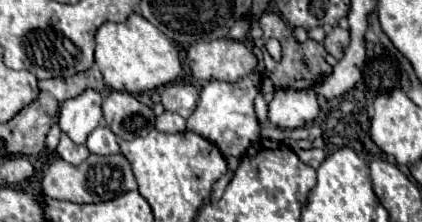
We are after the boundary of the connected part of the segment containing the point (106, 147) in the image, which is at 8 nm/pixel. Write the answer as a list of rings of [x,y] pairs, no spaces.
[[[97,126],[89,138],[87,144],[91,154],[99,154],[99,156],[109,156],[109,154],[119,154],[119,142],[117,136],[107,128],[107,126]]]

